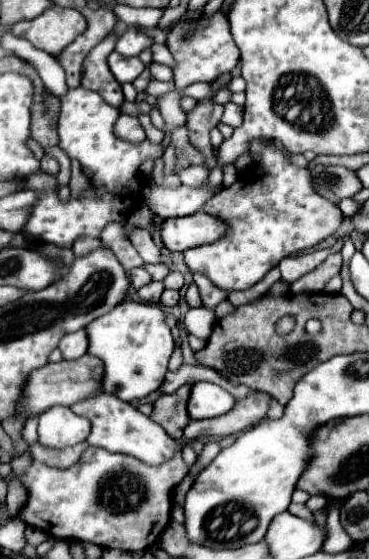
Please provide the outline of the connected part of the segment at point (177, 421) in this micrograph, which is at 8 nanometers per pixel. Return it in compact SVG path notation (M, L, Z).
M186 384L177 389L177 393L161 395L153 403L151 419L155 423L159 423L169 433L169 437L173 437L173 439L181 439L183 437L183 427L191 421L187 412L191 387L192 385Z

